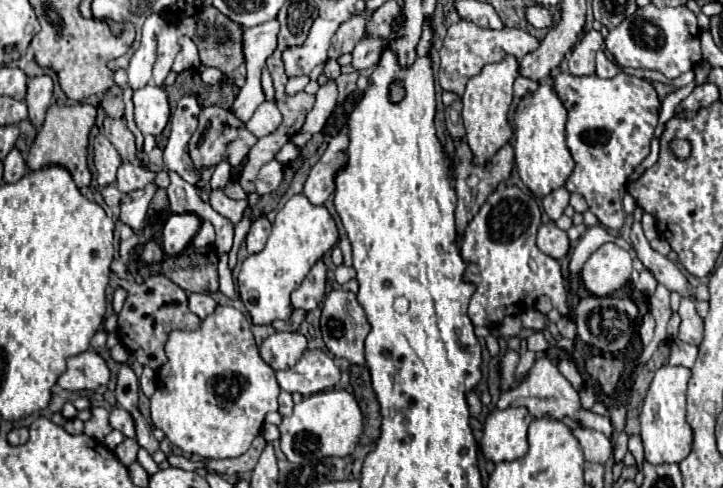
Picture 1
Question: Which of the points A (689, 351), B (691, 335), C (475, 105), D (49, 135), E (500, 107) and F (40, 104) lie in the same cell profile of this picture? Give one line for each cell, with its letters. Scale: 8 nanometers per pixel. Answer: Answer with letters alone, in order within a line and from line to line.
A
B
C E
D
F

